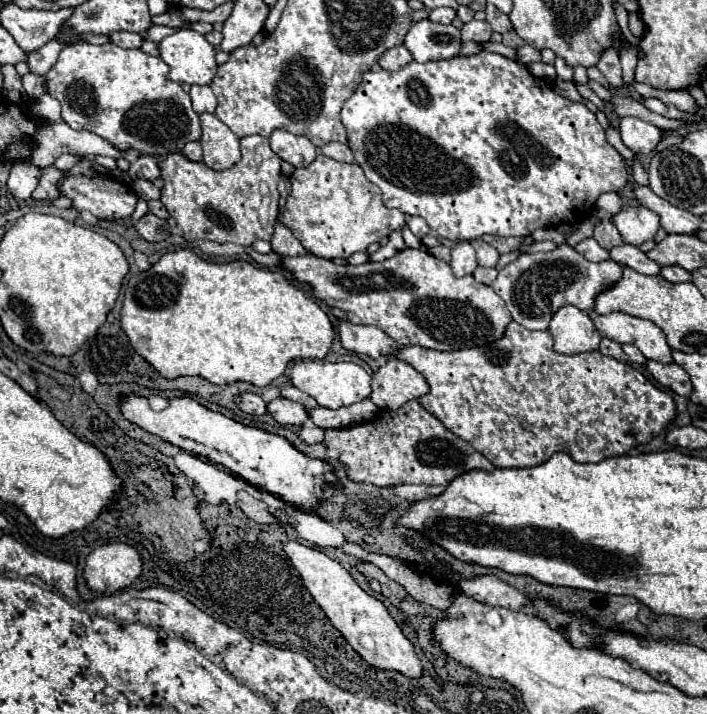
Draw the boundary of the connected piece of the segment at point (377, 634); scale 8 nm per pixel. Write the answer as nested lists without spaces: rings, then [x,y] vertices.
[[[287,542],[283,546],[287,558],[299,572],[305,588],[311,592],[313,600],[321,606],[331,624],[343,634],[351,648],[373,668],[395,670],[407,678],[421,678],[421,662],[415,654],[413,644],[405,638],[397,622],[389,616],[387,608],[373,596],[369,596],[361,586],[349,576],[349,572],[335,560],[327,558],[323,552],[309,548],[299,542]]]

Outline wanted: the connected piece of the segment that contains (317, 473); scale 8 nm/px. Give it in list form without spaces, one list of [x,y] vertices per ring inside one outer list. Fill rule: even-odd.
[[[131,394],[129,398],[123,398],[121,410],[125,418],[135,422],[143,430],[153,432],[187,452],[203,454],[205,458],[219,462],[231,474],[241,476],[245,482],[257,486],[259,490],[275,494],[285,502],[293,504],[295,508],[307,512],[311,512],[313,506],[317,506],[321,498],[321,484],[337,480],[329,464],[325,464],[323,460],[307,458],[303,452],[295,450],[283,436],[269,434],[253,426],[243,426],[223,416],[221,412],[213,412],[197,404],[191,398],[173,398],[169,408],[165,408],[163,412],[153,412],[149,408],[147,398],[139,398]]]

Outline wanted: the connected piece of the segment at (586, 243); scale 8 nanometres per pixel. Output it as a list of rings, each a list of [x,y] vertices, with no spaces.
[[[585,238],[585,240],[581,240],[581,242],[575,246],[575,250],[577,250],[581,256],[585,256],[587,260],[591,260],[591,262],[609,260],[609,252],[603,250],[603,248],[595,242],[595,238]]]

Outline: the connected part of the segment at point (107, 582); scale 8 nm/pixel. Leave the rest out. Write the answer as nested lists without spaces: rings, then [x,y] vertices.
[[[105,544],[95,548],[85,560],[85,582],[91,590],[115,594],[127,588],[143,570],[141,556],[127,544]]]

